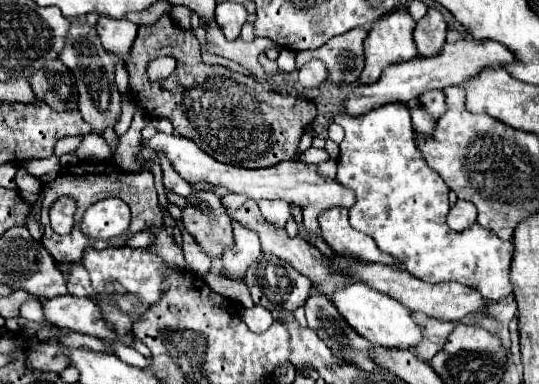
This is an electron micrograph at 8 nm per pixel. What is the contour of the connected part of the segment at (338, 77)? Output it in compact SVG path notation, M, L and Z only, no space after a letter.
M353 28L347 34L335 36L325 46L311 52L327 66L329 70L327 82L331 84L359 82L365 66L365 56L363 56L365 36L367 32L363 28Z

